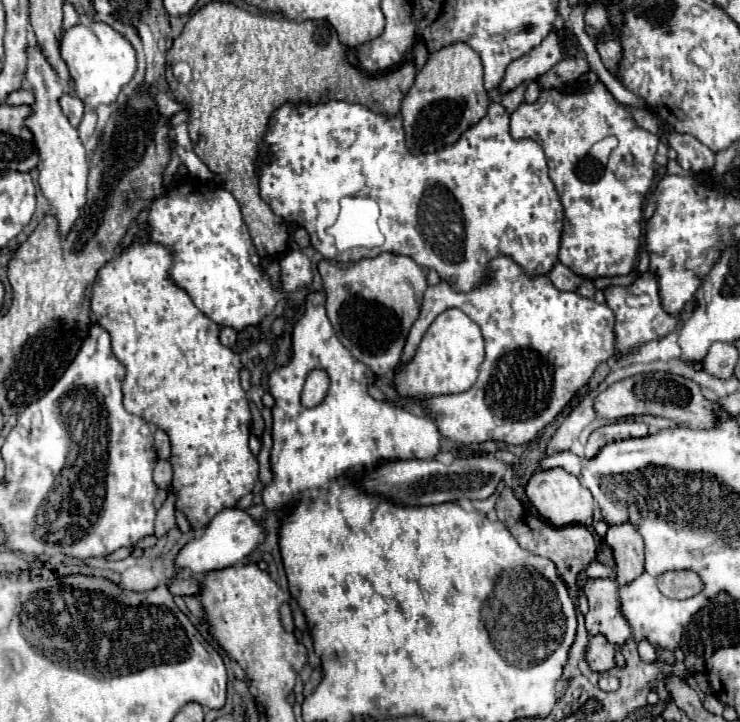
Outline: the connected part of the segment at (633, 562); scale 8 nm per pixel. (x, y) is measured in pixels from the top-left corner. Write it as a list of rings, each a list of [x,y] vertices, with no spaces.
[[[628,521],[610,525],[604,541],[614,549],[618,585],[630,583],[644,571],[644,541],[636,525]]]

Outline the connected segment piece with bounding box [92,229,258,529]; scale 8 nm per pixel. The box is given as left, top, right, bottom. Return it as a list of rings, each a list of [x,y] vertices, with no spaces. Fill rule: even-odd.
[[[140,229],[140,233],[136,235],[132,247],[128,247],[124,253],[116,255],[110,263],[106,263],[100,271],[98,271],[98,277],[96,277],[96,283],[92,287],[92,317],[94,321],[106,329],[110,333],[110,339],[112,339],[112,351],[114,355],[126,365],[126,379],[124,379],[124,385],[122,385],[122,391],[124,391],[124,407],[126,411],[134,413],[134,415],[140,415],[144,417],[148,423],[156,425],[158,429],[166,431],[166,435],[170,437],[170,443],[172,443],[172,457],[170,457],[170,463],[172,463],[172,469],[174,469],[174,493],[176,493],[176,509],[180,509],[192,523],[194,529],[200,529],[200,527],[206,527],[210,523],[210,519],[220,513],[222,509],[226,507],[234,507],[238,499],[242,499],[244,495],[248,495],[258,479],[258,463],[256,463],[256,457],[250,453],[248,449],[248,435],[250,435],[250,405],[248,405],[248,399],[246,399],[246,393],[240,385],[240,357],[230,351],[228,347],[224,347],[220,341],[218,341],[218,325],[214,321],[210,321],[206,315],[202,315],[196,305],[190,301],[190,297],[186,295],[186,291],[182,291],[180,287],[176,287],[170,279],[168,279],[168,269],[172,265],[172,257],[170,257],[170,251],[158,243],[148,243],[144,239],[144,229]]]

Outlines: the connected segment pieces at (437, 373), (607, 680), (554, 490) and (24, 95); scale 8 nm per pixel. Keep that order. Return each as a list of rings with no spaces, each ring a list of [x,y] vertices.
[[[448,309],[430,325],[414,357],[408,363],[400,363],[396,367],[394,387],[402,397],[412,399],[432,399],[450,393],[462,393],[474,385],[482,361],[484,339],[480,327],[460,309]]]
[[[602,673],[602,675],[600,675],[600,681],[598,681],[598,687],[600,687],[602,691],[616,691],[616,689],[620,687],[620,681],[618,681],[616,677],[608,675],[608,673]]]
[[[550,469],[550,471],[538,471],[530,477],[526,485],[526,495],[530,503],[538,509],[538,513],[548,519],[554,527],[564,527],[564,525],[586,525],[592,519],[594,511],[594,499],[592,493],[580,485],[580,481],[566,473],[564,469]]]
[[[26,87],[18,89],[18,91],[12,91],[6,99],[8,105],[32,105],[34,103],[34,97],[31,90],[26,90]]]

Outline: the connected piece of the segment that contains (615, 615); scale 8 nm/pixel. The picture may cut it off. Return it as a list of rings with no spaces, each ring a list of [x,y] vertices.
[[[588,579],[584,593],[590,607],[584,617],[586,631],[602,633],[614,647],[622,647],[632,637],[632,629],[620,609],[618,585],[612,579]]]

